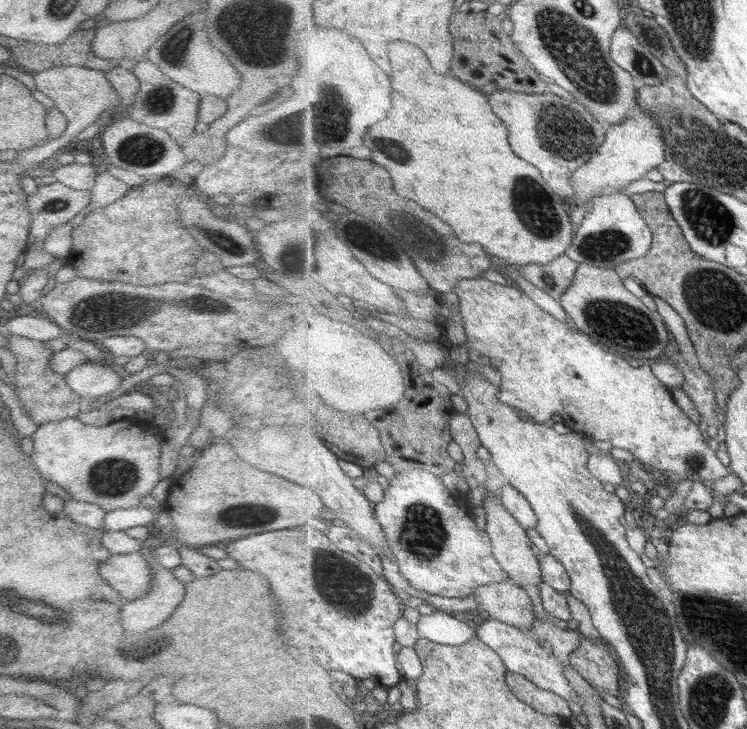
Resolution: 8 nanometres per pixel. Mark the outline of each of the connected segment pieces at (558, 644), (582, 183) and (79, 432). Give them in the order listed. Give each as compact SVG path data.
M487 617L477 629L476 636L479 636L483 642L499 653L499 657L502 657L509 671L526 676L539 688L554 692L567 699L567 702L573 701L583 708L579 694L575 692L571 680L564 674L565 667L571 665L571 653L579 647L579 643L583 639L583 634L579 630L567 627L559 628L547 620L536 618L533 622L533 630L525 632L525 630L519 630L519 628L503 622L503 620Z
M637 106L635 112L631 112L615 126L611 125L599 156L593 156L591 162L585 163L583 168L579 168L579 172L575 172L577 196L571 200L573 206L568 206L569 209L576 210L580 206L585 208L587 200L592 200L597 194L624 192L627 184L646 178L650 170L657 169L665 162L667 143L665 137L661 135L664 130L661 129L659 121L655 121L653 113L643 111L641 106Z
M75 417L40 424L30 436L33 442L30 458L43 480L51 480L66 490L71 499L84 505L100 506L105 512L118 508L131 509L139 505L139 498L151 494L149 490L159 482L159 448L163 440L162 430L155 426L140 430L129 419L119 419L105 426L81 423Z

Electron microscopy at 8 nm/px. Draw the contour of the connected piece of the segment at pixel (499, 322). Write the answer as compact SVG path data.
M462 279L453 292L460 301L464 329L467 340L473 343L472 349L487 354L500 371L499 400L515 408L524 418L548 424L553 416L559 415L562 423L573 426L576 433L629 450L635 456L635 463L648 464L678 479L689 478L712 485L729 475L730 467L709 448L705 432L674 403L671 388L655 376L652 366L635 368L627 360L605 352L605 346L593 342L571 322L561 322L544 312L520 288L484 279Z

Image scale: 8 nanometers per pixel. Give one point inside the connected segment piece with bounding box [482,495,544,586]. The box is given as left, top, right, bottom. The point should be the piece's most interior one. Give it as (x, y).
(513, 550)

